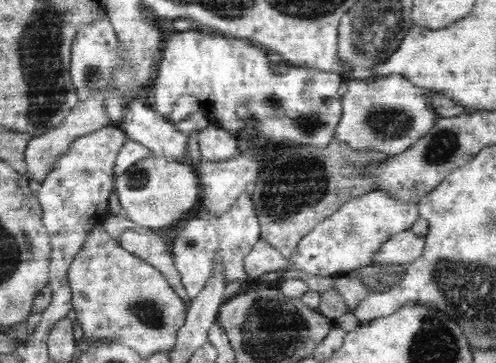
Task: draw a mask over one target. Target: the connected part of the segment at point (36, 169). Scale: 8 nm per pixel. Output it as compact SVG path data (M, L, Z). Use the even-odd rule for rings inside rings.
M104 95L94 96L89 100L79 102L75 108L72 108L72 111L66 116L66 119L63 120L58 128L43 136L33 137L28 147L26 147L26 152L24 152L29 181L44 182L48 174L52 173L52 170L55 170L56 164L62 154L64 154L77 139L90 135L92 132L97 132L103 127L110 126L111 123L108 115L106 115L106 109L106 97L104 97Z

